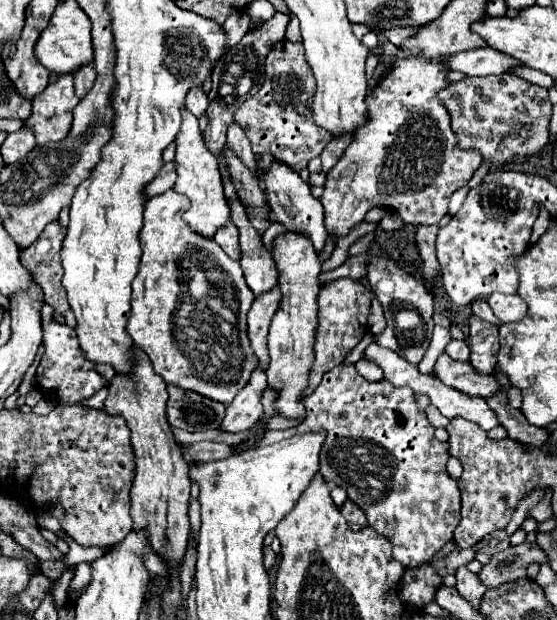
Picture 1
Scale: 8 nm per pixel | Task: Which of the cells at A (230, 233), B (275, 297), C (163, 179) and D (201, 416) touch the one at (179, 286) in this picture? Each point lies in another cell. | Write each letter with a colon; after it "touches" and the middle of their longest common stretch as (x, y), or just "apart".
A: touches (225, 251)
B: touches (247, 332)
C: touches (159, 194)
D: touches (197, 394)

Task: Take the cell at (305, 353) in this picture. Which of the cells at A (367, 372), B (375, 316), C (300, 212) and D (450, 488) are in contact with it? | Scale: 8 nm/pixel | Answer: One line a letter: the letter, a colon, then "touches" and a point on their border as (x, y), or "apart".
A: apart
B: apart
C: touches (307, 238)
D: touches (303, 406)

